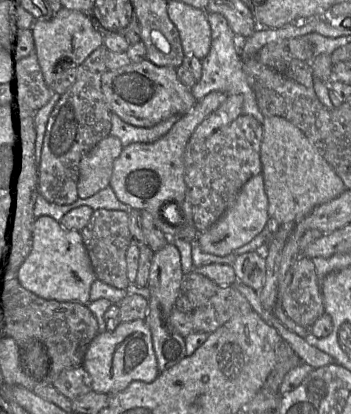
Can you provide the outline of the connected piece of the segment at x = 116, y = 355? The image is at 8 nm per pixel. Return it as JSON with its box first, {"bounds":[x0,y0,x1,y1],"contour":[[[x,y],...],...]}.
{"bounds":[83,320,159,395],"contour":[[[145,320],[121,322],[114,331],[99,333],[85,353],[83,367],[92,380],[92,389],[112,395],[128,387],[135,380],[153,382],[159,375],[152,334]]]}

